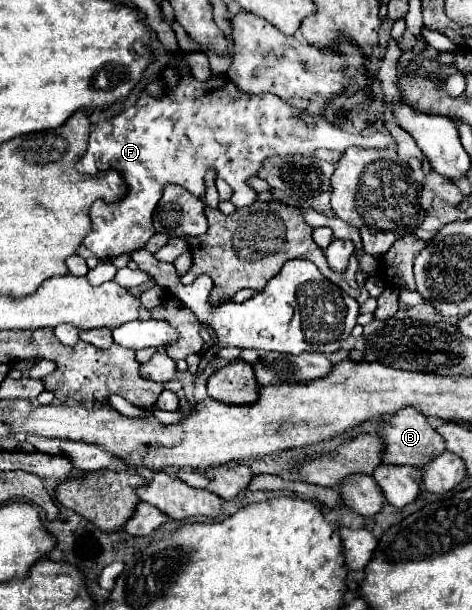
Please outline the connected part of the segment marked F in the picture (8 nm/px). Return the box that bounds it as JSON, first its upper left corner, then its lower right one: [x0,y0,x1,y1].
[76,77,394,261]

